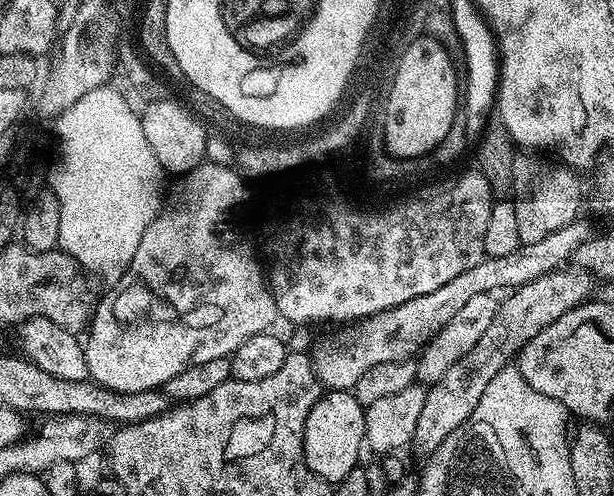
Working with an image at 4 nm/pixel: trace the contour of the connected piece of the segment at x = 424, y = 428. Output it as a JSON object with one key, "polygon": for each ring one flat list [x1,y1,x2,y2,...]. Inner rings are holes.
{"polygon":[[581,269,566,270,550,271,547,275,536,277,536,281,528,281,528,285,513,288,505,296,507,299,503,298,499,302,492,325,488,325,484,337,480,337,480,341,472,347,472,353,460,357,460,361,456,365,452,365,452,369,448,369,448,373,444,373,444,377,440,377,440,381,429,384,424,410,420,412,420,421,416,421,413,450,418,450,422,457,429,457,433,451,440,449,440,445,443,443,444,437,448,437,448,433,456,433,456,429,466,426,468,417,472,417,472,409,476,409,480,397,484,397,484,389,488,389,488,381,492,381,492,377,496,377,496,373,511,366,512,358,525,346,525,343,532,341,532,337,536,337,536,333,548,329,548,325,552,325,552,321,560,321,560,317,564,317,564,313,581,307,591,298,590,290,596,286,592,276]]}

